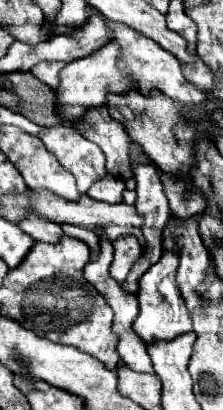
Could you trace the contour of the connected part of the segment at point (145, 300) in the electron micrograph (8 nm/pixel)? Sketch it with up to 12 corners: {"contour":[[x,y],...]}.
{"contour":[[178,252],[162,258],[142,276],[134,322],[148,344],[192,330],[186,306],[174,312],[158,290],[162,278],[176,278]]}

